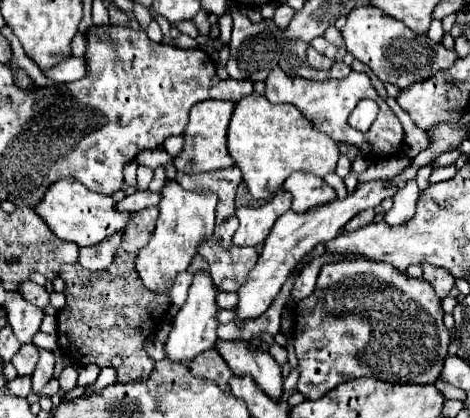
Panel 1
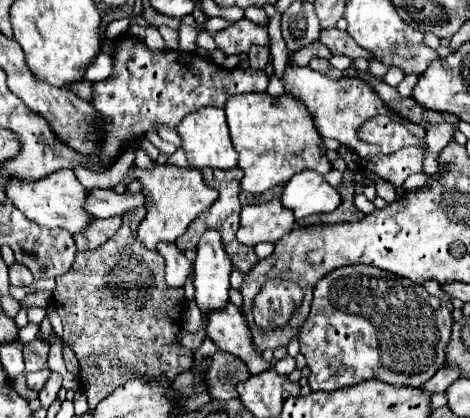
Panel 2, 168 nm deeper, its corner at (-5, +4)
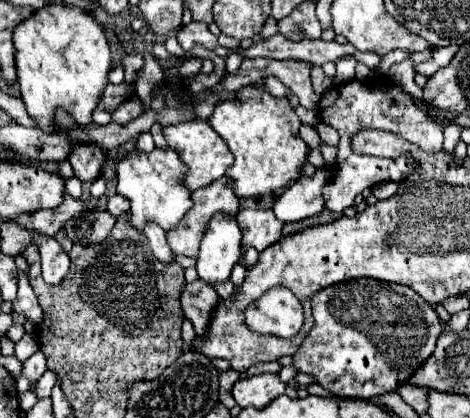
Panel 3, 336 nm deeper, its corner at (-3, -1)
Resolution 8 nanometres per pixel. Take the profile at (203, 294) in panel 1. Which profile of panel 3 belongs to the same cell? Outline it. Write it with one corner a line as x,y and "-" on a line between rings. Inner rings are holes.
218,212
208,224
204,240
200,244
198,256
198,276
210,284
224,282
230,278
232,266
242,256
242,232
238,228
236,214
226,216
226,212

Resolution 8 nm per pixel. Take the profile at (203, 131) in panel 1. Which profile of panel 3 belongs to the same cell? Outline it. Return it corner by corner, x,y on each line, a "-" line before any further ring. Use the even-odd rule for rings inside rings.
192,120
192,122
184,122
184,124
174,124
174,126
166,126
162,130
166,142
170,148
174,148
182,162
188,166
186,170
186,188
190,188
192,192
202,188
204,184
210,184
218,178
222,178
226,174
226,170
232,166
234,158
232,152
226,148
224,140
212,132
208,122
200,122
200,120

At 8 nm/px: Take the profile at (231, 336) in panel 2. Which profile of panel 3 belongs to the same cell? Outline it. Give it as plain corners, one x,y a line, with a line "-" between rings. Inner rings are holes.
194,280
184,286
182,296
182,312
192,322
194,330
202,336
210,324
210,312
218,304
218,294
210,284
202,284
202,280

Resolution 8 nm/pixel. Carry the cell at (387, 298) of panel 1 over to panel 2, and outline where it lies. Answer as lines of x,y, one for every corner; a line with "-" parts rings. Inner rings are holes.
340,267
316,283
308,321
300,329
300,353
306,357
312,371
308,385
312,391
334,391
364,379
378,379
392,385
422,387
438,369
444,367
450,329
452,313
448,305
430,295
422,285
392,275
390,271
380,271
378,267

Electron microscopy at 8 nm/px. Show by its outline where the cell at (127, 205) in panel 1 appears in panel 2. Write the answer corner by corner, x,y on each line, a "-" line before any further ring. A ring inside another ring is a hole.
90,191
86,199
86,211
98,219
108,219
114,215
124,215
130,209
136,209
144,203
144,193
114,193
114,191

